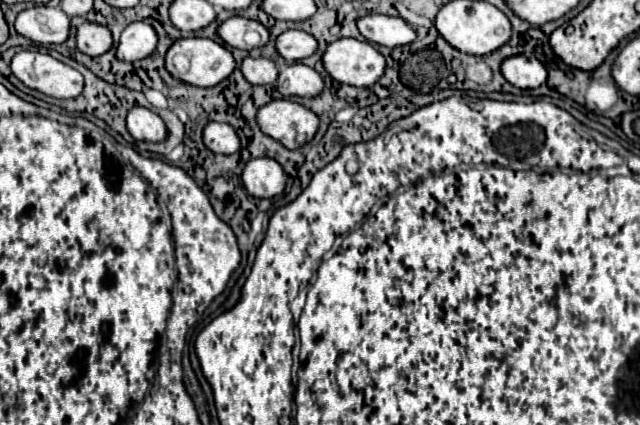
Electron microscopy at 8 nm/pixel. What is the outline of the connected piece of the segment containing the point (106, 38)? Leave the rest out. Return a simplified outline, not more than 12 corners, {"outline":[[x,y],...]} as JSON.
{"outline":[[85,20],[77,26],[77,48],[101,56],[111,48],[107,26]]}

